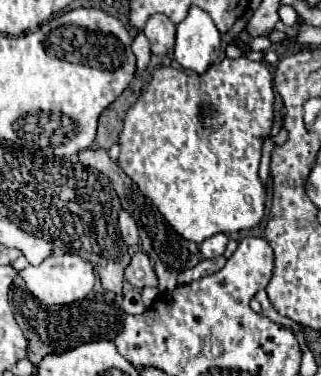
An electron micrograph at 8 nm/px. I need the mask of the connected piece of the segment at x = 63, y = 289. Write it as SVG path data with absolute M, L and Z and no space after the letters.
M55 252L47 256L39 266L29 266L19 274L25 280L27 290L47 306L61 306L71 304L75 300L83 300L93 290L93 284L97 280L91 262L85 262L79 254L65 254L65 252Z

